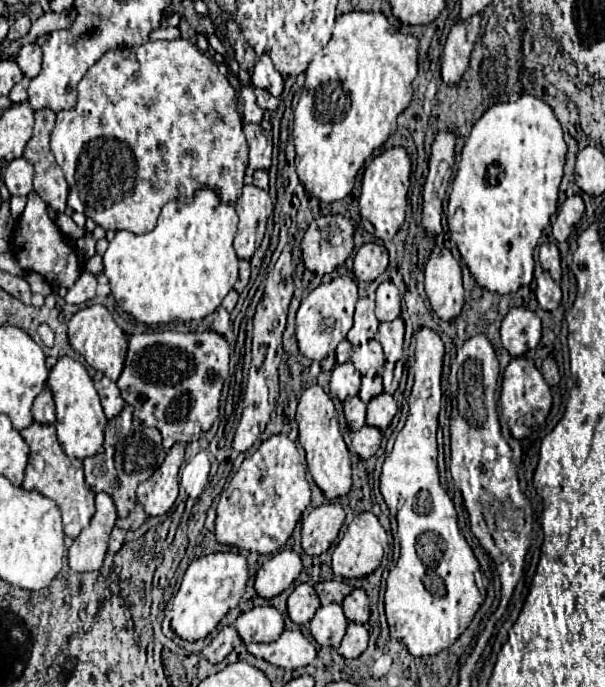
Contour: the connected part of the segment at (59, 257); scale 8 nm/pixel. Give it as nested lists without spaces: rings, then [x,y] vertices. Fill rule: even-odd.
[[[31,192],[27,196],[27,206],[23,210],[23,214],[19,216],[19,226],[13,234],[13,246],[11,252],[15,254],[17,262],[21,264],[23,270],[27,272],[37,272],[41,274],[47,282],[51,282],[53,286],[63,286],[63,288],[71,288],[81,272],[81,264],[77,258],[75,248],[61,236],[61,232],[57,230],[57,226],[53,224],[53,220],[47,214],[47,206],[45,202],[39,198],[37,192]]]

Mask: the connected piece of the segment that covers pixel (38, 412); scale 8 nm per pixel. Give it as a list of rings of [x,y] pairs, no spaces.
[[[47,384],[43,386],[41,394],[33,402],[33,418],[35,418],[35,422],[41,422],[41,424],[55,422],[55,404],[53,404],[53,396],[51,396],[51,390]]]

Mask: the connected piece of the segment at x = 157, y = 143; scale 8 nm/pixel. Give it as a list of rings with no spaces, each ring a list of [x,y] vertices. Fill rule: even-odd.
[[[177,38],[177,40],[159,40],[159,42],[145,42],[141,46],[135,48],[117,48],[117,50],[109,50],[105,52],[83,76],[83,80],[77,86],[79,90],[79,98],[77,98],[77,106],[71,110],[63,110],[57,112],[57,122],[55,122],[55,130],[51,134],[51,152],[57,160],[57,164],[63,168],[67,184],[69,184],[69,200],[67,206],[75,212],[85,214],[87,218],[93,218],[95,224],[99,224],[105,230],[129,230],[133,234],[145,234],[151,232],[157,224],[157,218],[161,214],[161,208],[171,202],[171,200],[183,200],[185,204],[191,204],[195,192],[199,188],[215,188],[219,190],[219,198],[223,200],[223,204],[235,202],[237,196],[243,190],[243,176],[245,176],[245,168],[247,168],[247,142],[241,130],[241,116],[237,110],[237,92],[233,90],[233,86],[229,84],[229,80],[219,72],[217,66],[213,66],[213,62],[197,50],[195,44],[191,44],[189,40]]]

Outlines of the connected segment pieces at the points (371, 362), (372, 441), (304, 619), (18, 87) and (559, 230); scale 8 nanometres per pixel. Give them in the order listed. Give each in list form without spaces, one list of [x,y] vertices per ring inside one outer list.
[[[372,339],[365,346],[355,347],[350,360],[362,376],[375,376],[384,365],[384,353],[379,342]]]
[[[363,426],[353,434],[353,448],[361,458],[371,458],[381,444],[381,432],[373,426]]]
[[[299,584],[299,586],[291,592],[291,596],[289,596],[289,600],[287,600],[289,618],[291,618],[295,624],[299,624],[299,626],[307,624],[307,622],[315,616],[315,612],[317,612],[319,606],[321,606],[321,604],[319,604],[317,592],[315,592],[315,588],[313,588],[311,584]]]
[[[25,76],[21,82],[17,82],[11,92],[9,92],[9,100],[13,104],[21,104],[21,102],[27,102],[27,88],[29,88],[29,78]]]
[[[571,196],[561,204],[557,220],[553,224],[553,236],[557,242],[565,242],[569,238],[573,226],[581,220],[583,212],[585,212],[585,204],[581,196]]]

